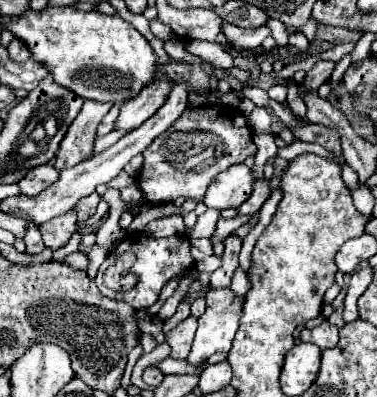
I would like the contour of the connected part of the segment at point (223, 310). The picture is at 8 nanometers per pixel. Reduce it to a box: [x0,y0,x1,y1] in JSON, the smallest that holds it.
[188,289,244,365]

